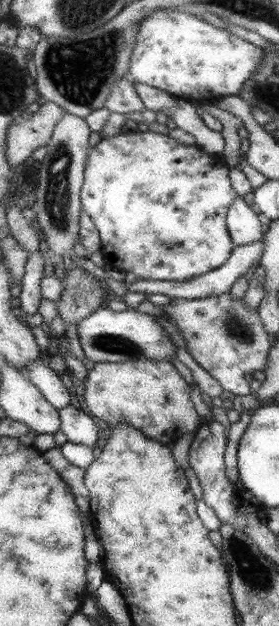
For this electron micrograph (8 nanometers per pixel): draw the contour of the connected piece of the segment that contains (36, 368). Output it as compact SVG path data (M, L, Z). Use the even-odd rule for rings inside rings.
M40 359L26 363L28 372L28 381L38 389L42 397L54 409L62 410L70 403L70 395L66 387L60 382L60 378L55 375L55 372L48 368Z

